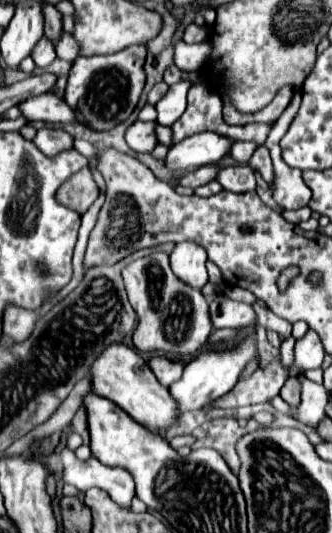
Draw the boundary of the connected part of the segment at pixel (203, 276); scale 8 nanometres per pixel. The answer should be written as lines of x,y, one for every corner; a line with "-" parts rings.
185,240
175,244
171,252
171,268
173,272
185,280
185,284
191,284
195,288
203,288
207,282
207,252
201,244

